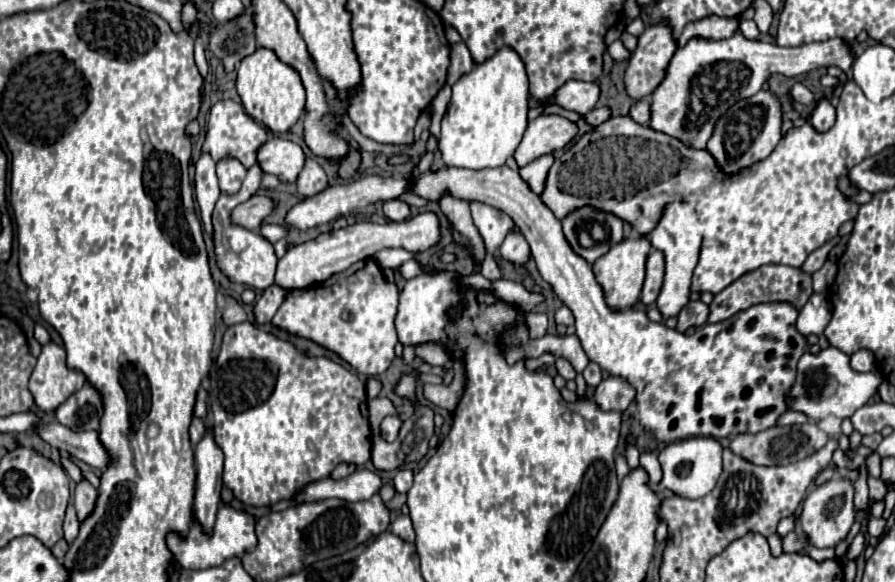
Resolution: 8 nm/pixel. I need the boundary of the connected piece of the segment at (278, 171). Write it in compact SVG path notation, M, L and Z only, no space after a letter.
M268 138L256 154L258 166L264 174L276 174L282 182L296 182L304 166L304 150L286 138Z

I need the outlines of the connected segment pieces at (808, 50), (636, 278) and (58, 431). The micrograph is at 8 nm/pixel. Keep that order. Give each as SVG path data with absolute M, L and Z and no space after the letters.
M740 30L722 42L690 40L684 48L678 48L668 64L664 82L652 94L650 128L672 138L678 138L688 148L706 150L706 142L712 138L716 122L726 110L750 96L754 96L770 74L778 72L786 78L796 78L812 70L838 66L848 78L852 78L854 50L852 42L842 38L830 38L824 42L802 44L796 48L780 48L768 42L746 40Z
M638 234L636 238L624 238L622 242L612 246L610 252L600 256L592 264L596 280L602 286L604 296L608 300L608 306L622 310L622 308L634 306L634 302L640 298L640 290L642 290L642 282L644 282L644 270L646 270L646 258L650 254L650 248L652 246L650 246L648 236Z
M52 422L52 424L44 426L44 430L36 430L36 432L42 436L42 440L52 444L54 448L66 450L76 460L82 460L94 468L104 470L112 462L112 456L108 454L108 450L104 448L104 444L98 438L98 432L94 432L94 430L74 432L58 422Z

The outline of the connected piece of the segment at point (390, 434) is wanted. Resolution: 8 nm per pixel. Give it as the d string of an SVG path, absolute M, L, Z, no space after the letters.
M386 416L384 420L382 420L382 438L386 440L386 442L394 442L396 440L396 436L398 436L398 430L400 430L400 426L402 426L402 420L398 418L398 416Z

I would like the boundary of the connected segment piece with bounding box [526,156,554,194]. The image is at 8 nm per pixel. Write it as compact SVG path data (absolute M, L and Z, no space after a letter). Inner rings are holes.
M540 156L540 158L536 158L534 162L530 162L530 164L526 166L526 182L528 182L528 186L530 186L536 194L542 192L546 174L548 174L550 166L554 164L554 162L548 160L548 156L544 156L544 158ZM544 158L546 158L546 160L544 160Z

